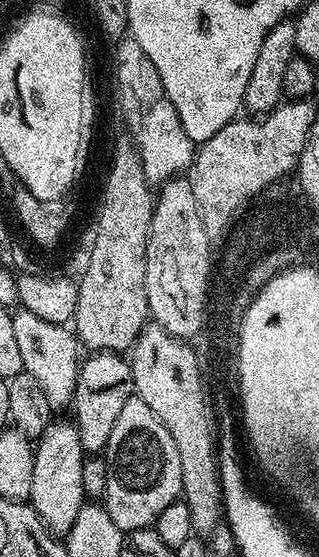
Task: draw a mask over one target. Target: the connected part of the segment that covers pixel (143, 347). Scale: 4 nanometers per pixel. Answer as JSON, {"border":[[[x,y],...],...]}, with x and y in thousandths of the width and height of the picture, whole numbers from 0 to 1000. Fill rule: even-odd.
{"border":[[[458,580],[455,591],[436,600],[436,607],[417,616],[411,627],[411,652],[417,655],[417,700],[423,709],[448,722],[461,722],[461,729],[473,729],[473,736],[486,743],[486,750],[498,750],[498,758],[511,758],[511,765],[524,765],[524,779],[536,779],[536,786],[549,792],[549,808],[561,808],[561,837],[567,838],[567,887],[574,903],[599,916],[599,937],[605,939],[605,953],[618,959],[643,959],[630,955],[668,955],[680,948],[680,939],[699,934],[699,892],[693,887],[693,835],[687,831],[687,808],[665,790],[658,790],[658,747],[646,734],[643,718],[633,716],[630,695],[621,688],[614,655],[605,652],[605,639],[592,637],[592,628],[574,625],[555,612],[530,609],[495,589],[470,589]]]}

